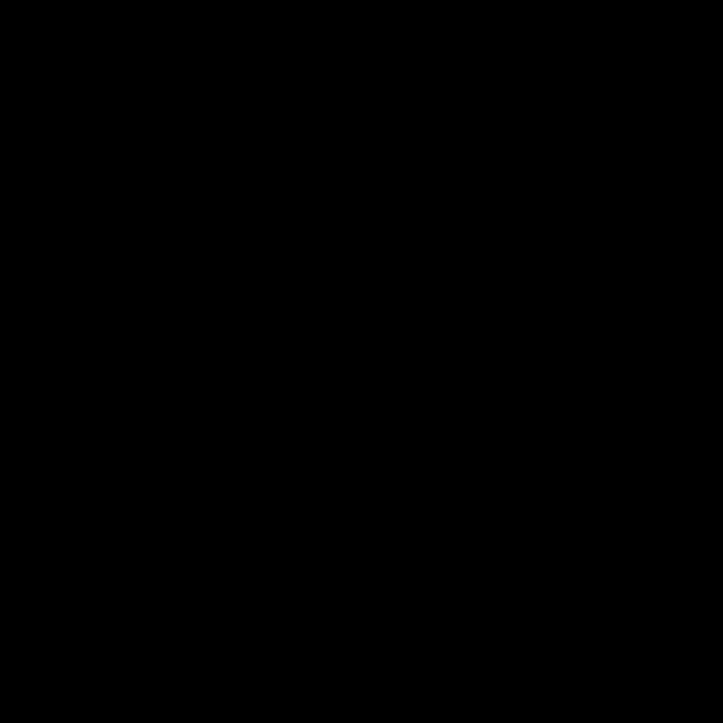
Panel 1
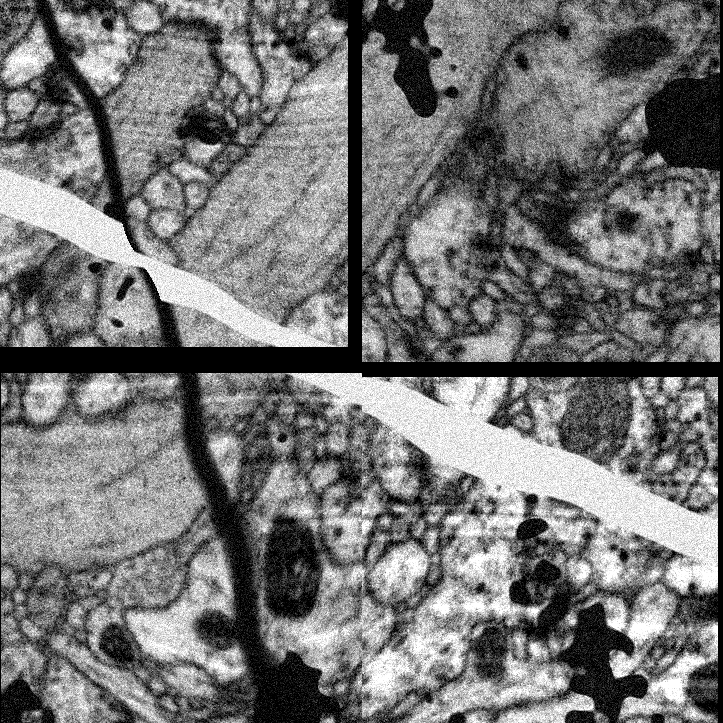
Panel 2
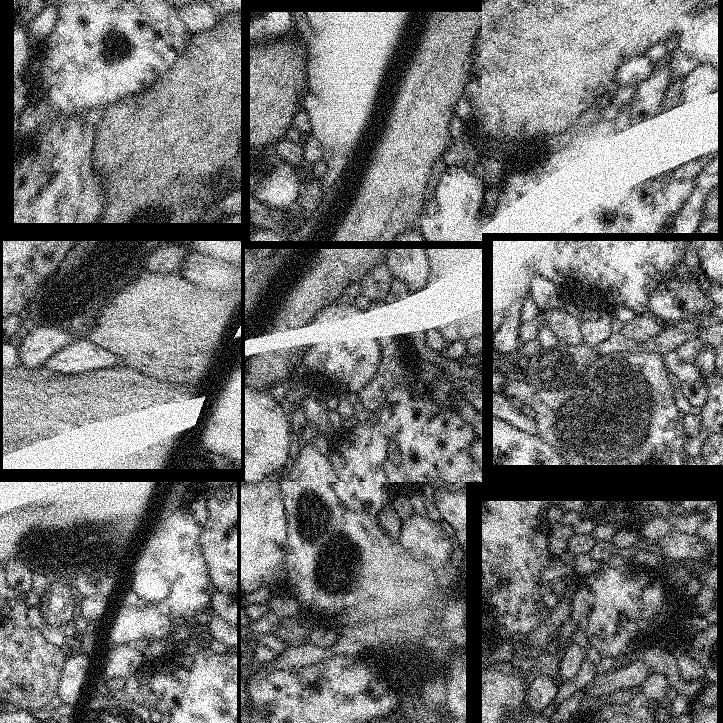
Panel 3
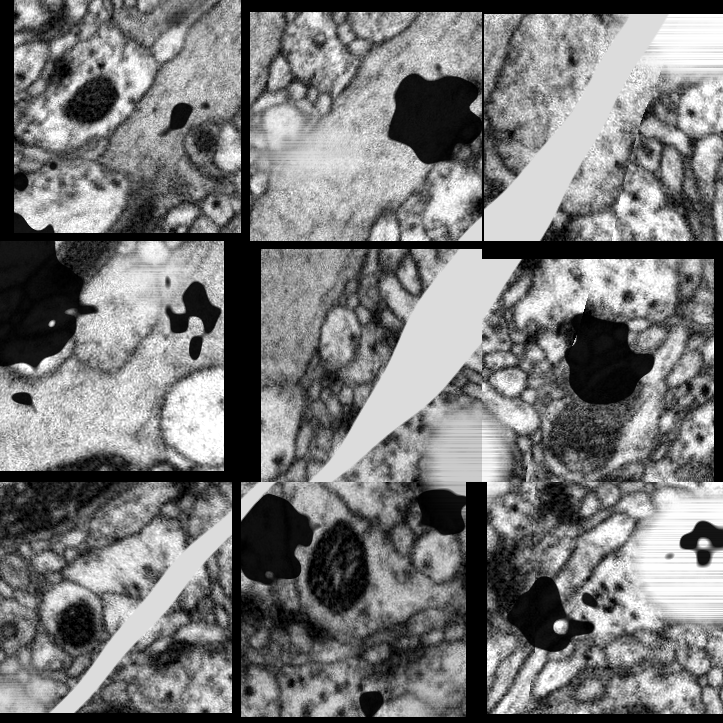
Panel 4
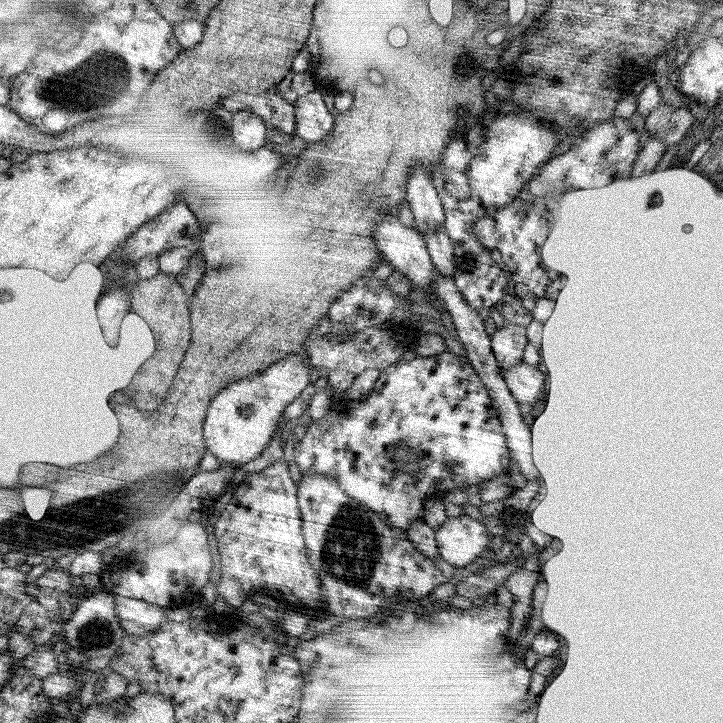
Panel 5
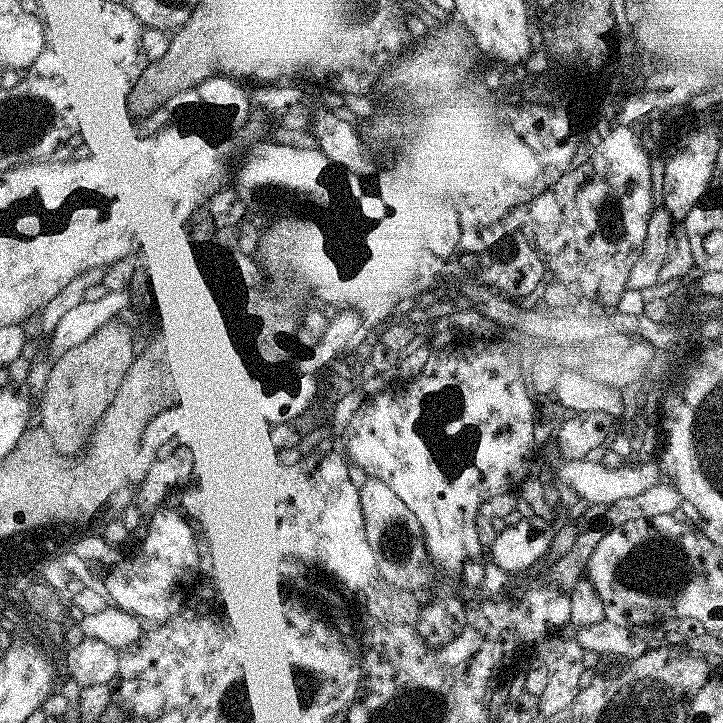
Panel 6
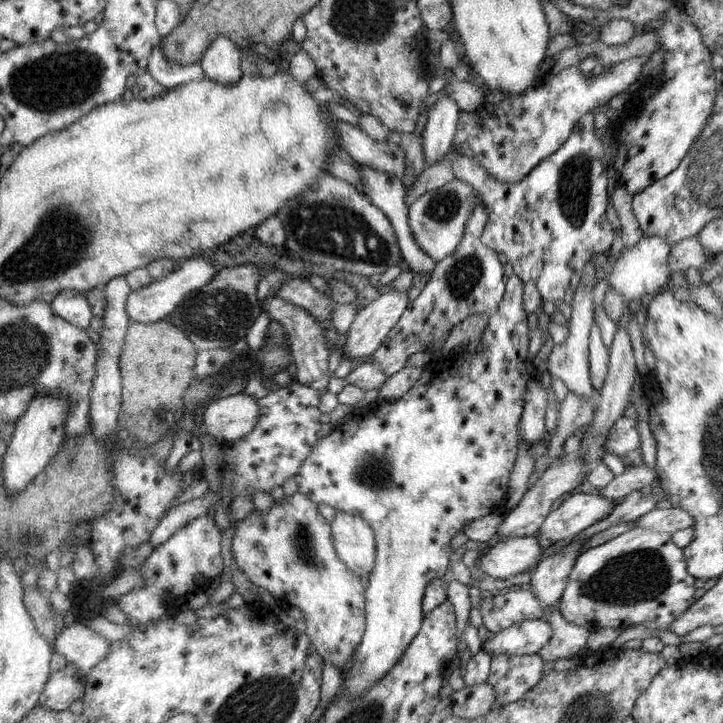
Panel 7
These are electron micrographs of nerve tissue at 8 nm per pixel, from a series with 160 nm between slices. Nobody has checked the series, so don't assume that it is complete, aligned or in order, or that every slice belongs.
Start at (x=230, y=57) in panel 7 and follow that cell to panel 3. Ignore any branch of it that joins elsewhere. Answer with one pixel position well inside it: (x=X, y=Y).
(x=278, y=190)

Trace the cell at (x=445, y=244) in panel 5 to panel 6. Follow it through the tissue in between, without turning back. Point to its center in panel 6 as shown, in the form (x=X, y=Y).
(x=438, y=224)

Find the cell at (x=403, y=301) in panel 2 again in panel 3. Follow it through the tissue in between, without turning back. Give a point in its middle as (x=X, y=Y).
(x=408, y=261)

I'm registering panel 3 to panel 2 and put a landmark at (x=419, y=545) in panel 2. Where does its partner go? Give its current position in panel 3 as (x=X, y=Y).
(x=417, y=508)

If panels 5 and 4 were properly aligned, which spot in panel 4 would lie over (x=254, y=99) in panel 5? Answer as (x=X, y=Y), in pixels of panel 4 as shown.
(x=233, y=100)

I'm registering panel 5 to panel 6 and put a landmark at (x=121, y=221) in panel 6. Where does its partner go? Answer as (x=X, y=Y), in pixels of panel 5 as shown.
(x=171, y=196)

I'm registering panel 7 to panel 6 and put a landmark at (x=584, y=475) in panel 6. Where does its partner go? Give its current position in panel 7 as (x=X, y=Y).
(x=574, y=502)

